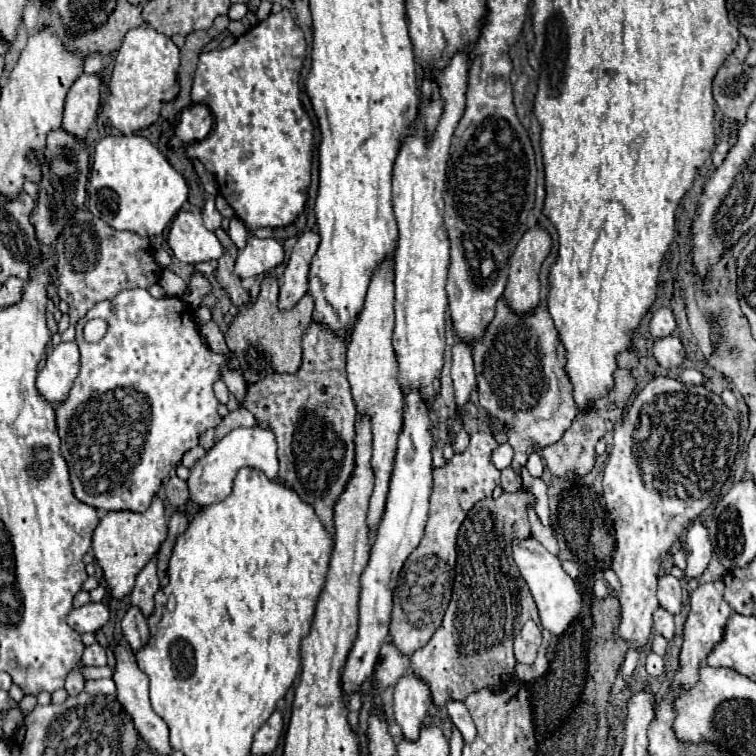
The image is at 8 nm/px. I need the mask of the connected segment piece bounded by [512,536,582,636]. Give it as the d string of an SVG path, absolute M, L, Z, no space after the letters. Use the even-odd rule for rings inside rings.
M532 536L512 540L512 556L514 556L514 562L516 562L522 578L526 580L526 584L528 584L534 600L536 600L542 626L546 630L550 630L552 634L556 634L556 636L564 634L566 628L580 616L580 608L582 608L582 596L576 590L574 580L564 572L558 556L550 554Z

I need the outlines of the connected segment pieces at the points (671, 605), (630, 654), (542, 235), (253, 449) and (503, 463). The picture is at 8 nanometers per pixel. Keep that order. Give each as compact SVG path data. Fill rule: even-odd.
M672 574L662 576L658 582L658 600L660 600L662 608L666 608L672 614L678 614L680 606L682 606L682 584L680 584L680 580L674 578Z
M633 648L628 650L622 664L622 672L620 670L620 676L623 680L626 681L632 676L639 661L639 656L640 653L637 650L634 650Z
M534 226L532 230L528 230L522 236L522 240L518 242L514 254L510 256L510 274L508 274L508 284L506 284L506 290L502 296L508 302L512 312L526 316L540 304L538 272L540 272L540 266L542 266L544 258L548 256L548 252L550 252L550 234L540 226Z
M236 428L228 436L224 436L220 442L216 442L192 468L188 490L190 490L190 502L196 502L200 508L216 504L224 500L232 492L232 482L240 468L250 466L260 472L264 472L270 480L278 478L278 458L276 458L276 440L272 430L268 428Z
M506 442L506 444L498 444L498 448L492 452L490 460L492 460L492 464L494 464L498 470L504 470L504 468L510 466L512 456L514 456L514 452L512 452L510 444Z

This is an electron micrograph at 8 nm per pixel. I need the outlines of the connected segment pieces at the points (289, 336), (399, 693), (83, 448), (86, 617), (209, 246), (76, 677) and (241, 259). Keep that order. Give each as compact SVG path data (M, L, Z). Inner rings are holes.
M264 276L258 300L248 306L244 314L238 314L226 332L226 344L236 354L242 376L248 384L256 380L264 380L264 376L276 372L298 372L302 362L302 336L312 322L312 298L300 300L292 310L278 310L278 280L272 276Z
M414 674L402 676L394 686L394 720L406 740L418 740L430 706L428 686Z
M124 290L120 292L116 298L112 300L106 300L106 302L100 302L96 304L84 318L78 320L76 324L76 344L80 348L80 354L82 354L82 366L80 366L80 374L76 378L76 384L70 392L70 398L64 402L64 404L58 404L56 406L56 426L58 426L58 434L60 434L60 452L68 464L68 472L70 472L70 482L72 482L72 490L74 490L74 496L100 510L100 512L112 512L112 510L130 510L130 512L144 512L154 494L158 492L158 488L162 486L162 480L170 474L172 468L176 468L184 456L184 452L192 450L194 446L198 446L198 438L202 432L206 432L208 428L214 428L220 424L220 416L218 416L218 400L212 392L212 386L214 382L220 378L220 366L224 362L224 358L220 354L214 354L206 342L200 338L198 334L198 326L194 324L194 314L192 314L192 308L188 304L184 304L182 300L178 298L152 298L148 290ZM92 318L104 318L108 320L108 332L106 336L96 342L96 344L90 344L82 338L82 328L88 320Z
M90 602L86 606L80 606L80 608L74 608L70 614L68 614L68 626L74 628L76 632L84 634L84 632L96 632L100 630L106 622L108 622L108 608L98 602Z
M180 210L168 232L168 246L180 262L196 264L218 260L224 250L216 234L206 230L200 216Z
M76 668L76 670L72 670L70 674L68 674L68 678L66 678L66 692L68 692L68 696L78 696L80 692L82 692L82 688L84 688L84 676L82 676L82 672L80 672L82 668Z
M250 236L246 248L238 254L234 272L240 278L260 276L282 264L284 248L274 238L256 238Z

